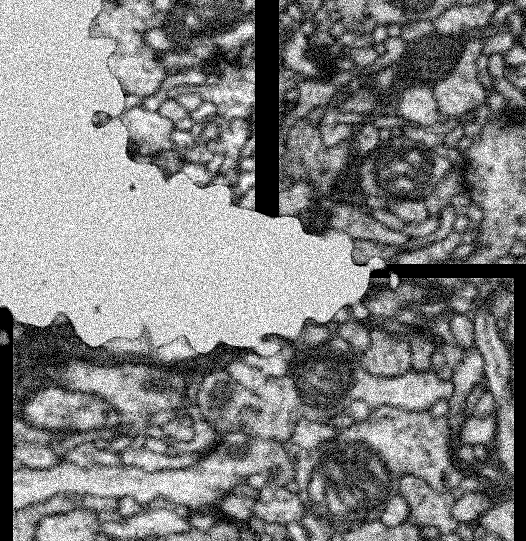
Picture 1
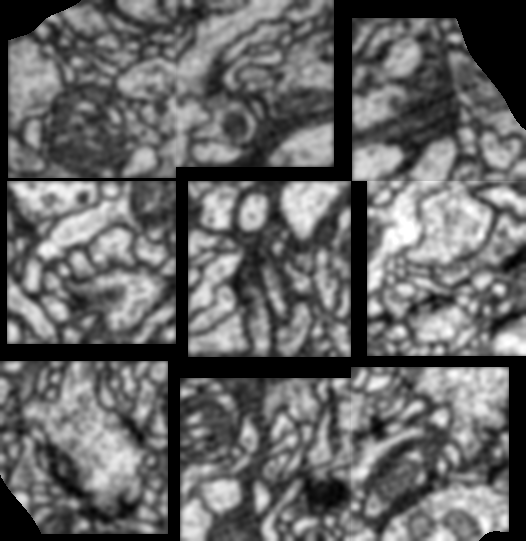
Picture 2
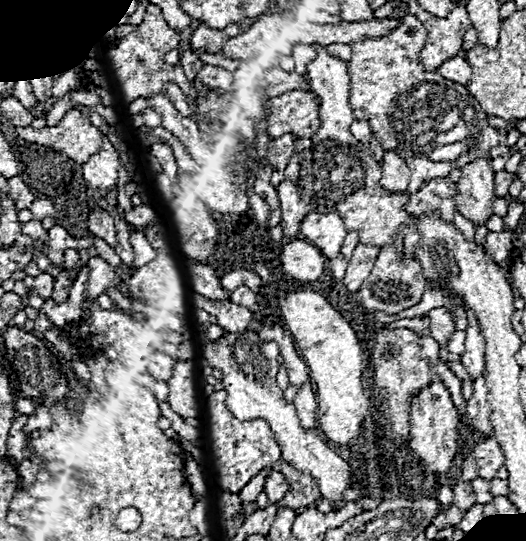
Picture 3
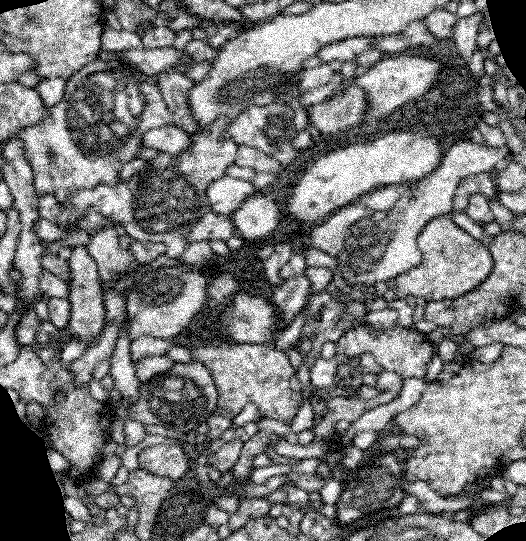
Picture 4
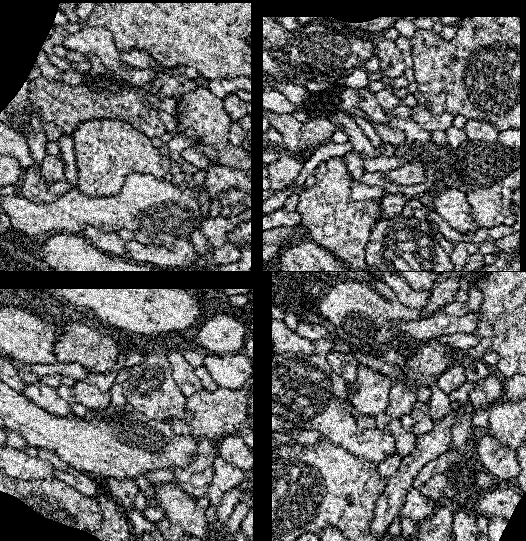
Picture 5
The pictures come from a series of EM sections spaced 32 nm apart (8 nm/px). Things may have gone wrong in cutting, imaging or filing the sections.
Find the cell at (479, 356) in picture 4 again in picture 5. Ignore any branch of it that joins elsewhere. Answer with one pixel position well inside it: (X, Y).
(139, 60)

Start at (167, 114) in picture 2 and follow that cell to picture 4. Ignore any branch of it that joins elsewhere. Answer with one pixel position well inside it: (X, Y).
(173, 87)

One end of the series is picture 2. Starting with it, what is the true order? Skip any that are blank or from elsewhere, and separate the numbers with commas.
2, 1, 3, 5, 4

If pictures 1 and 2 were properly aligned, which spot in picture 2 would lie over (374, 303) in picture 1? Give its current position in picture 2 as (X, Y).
(149, 290)

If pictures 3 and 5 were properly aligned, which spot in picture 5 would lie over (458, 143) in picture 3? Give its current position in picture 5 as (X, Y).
(225, 520)

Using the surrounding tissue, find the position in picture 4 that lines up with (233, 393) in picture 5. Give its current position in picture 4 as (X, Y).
(207, 181)

